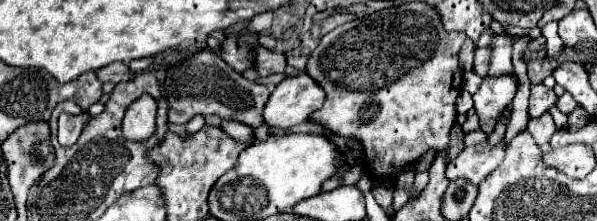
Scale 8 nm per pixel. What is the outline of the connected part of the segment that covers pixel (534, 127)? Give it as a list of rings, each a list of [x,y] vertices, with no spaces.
[[[544,112],[544,116],[540,116],[542,120],[530,120],[528,122],[528,132],[534,136],[534,140],[538,144],[548,144],[550,136],[556,132],[556,126],[554,126],[554,120],[552,120],[550,112]]]

